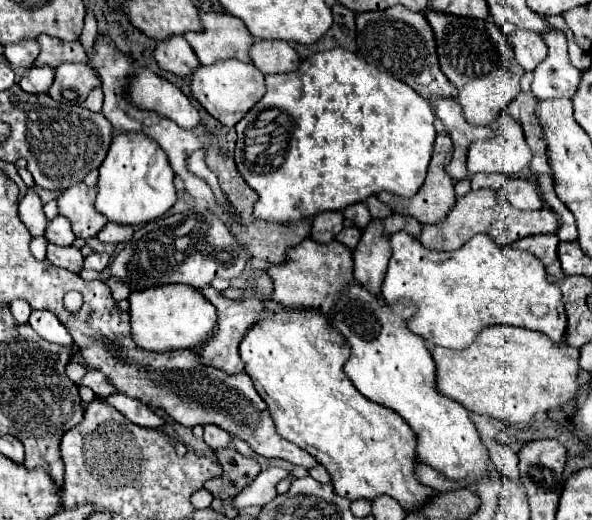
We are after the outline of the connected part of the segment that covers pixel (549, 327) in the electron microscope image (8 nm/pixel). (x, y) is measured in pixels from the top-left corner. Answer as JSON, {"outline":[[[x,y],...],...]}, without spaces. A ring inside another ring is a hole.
{"outline":[[[405,230],[391,236],[391,246],[393,256],[381,284],[381,294],[389,304],[399,298],[415,304],[417,314],[409,320],[409,328],[429,344],[461,350],[483,328],[495,324],[539,330],[553,342],[563,342],[565,308],[561,290],[547,282],[545,266],[531,252],[501,246],[487,234],[473,236],[455,252],[437,252],[423,248]]]}

